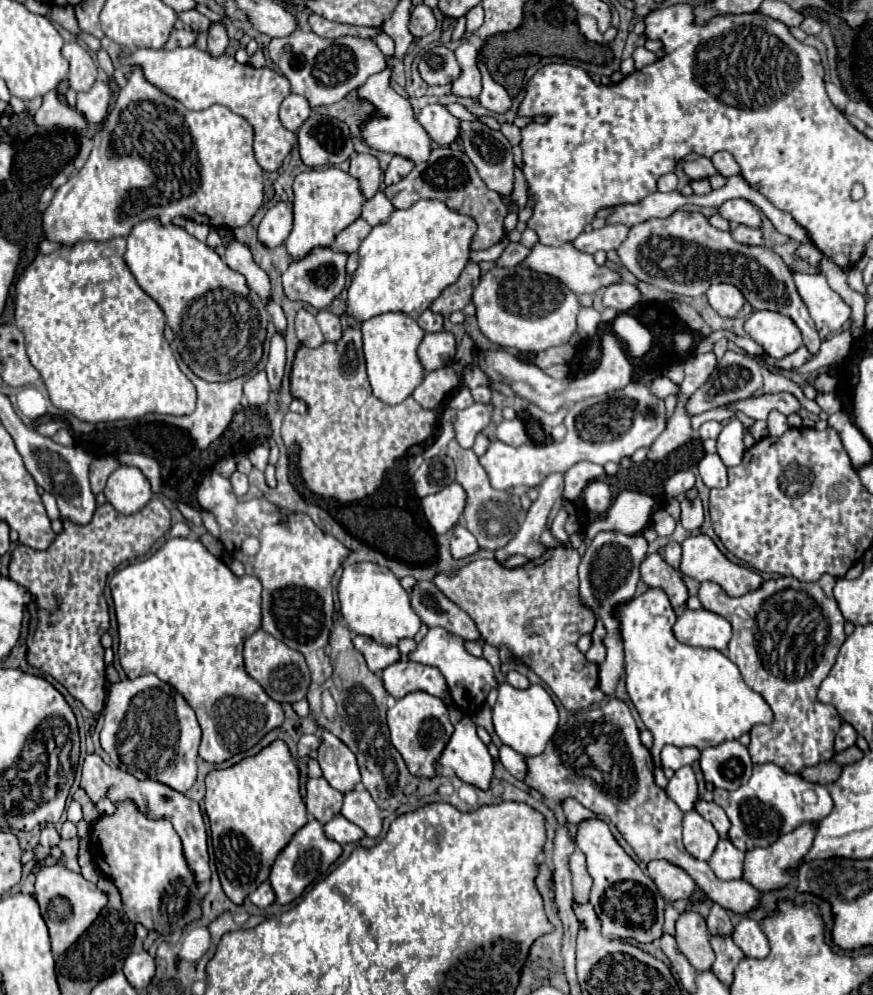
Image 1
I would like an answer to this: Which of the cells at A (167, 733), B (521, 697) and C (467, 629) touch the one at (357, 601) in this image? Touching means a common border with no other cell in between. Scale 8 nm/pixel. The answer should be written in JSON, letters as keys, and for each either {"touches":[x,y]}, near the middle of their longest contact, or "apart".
{"A":"apart","B":"apart","C":{"touches":[413,608]}}

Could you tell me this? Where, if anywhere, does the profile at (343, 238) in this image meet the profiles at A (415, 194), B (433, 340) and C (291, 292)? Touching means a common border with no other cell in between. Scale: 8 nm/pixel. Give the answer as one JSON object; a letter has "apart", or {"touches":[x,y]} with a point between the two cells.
{"A":"apart","B":"apart","C":{"touches":[339,252]}}

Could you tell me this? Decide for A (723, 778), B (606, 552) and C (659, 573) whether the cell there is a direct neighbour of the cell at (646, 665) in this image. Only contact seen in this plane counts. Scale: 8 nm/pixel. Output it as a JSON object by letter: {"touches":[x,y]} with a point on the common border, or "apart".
{"A":{"touches":[719,744]},"B":{"touches":[620,632]},"C":{"touches":[666,596]}}

